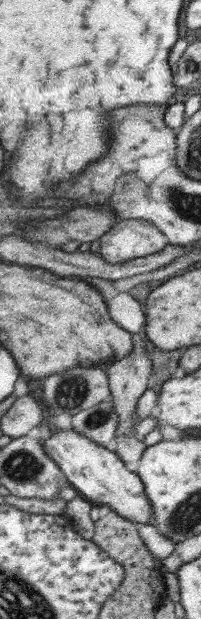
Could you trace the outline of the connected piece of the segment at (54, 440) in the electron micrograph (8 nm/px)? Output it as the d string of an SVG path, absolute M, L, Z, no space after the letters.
M57 428L43 442L48 455L63 469L65 481L74 486L83 497L96 505L107 505L112 511L136 525L152 525L153 505L138 473L130 471L124 460L112 449L104 447L76 429L64 432Z

